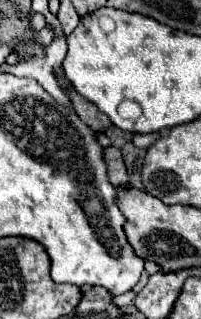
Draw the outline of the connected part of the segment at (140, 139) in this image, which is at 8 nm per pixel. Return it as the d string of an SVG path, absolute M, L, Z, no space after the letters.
M150 132L150 134L134 134L132 142L134 142L138 148L148 148L148 146L150 146L150 144L154 144L158 138L160 138L160 132Z

